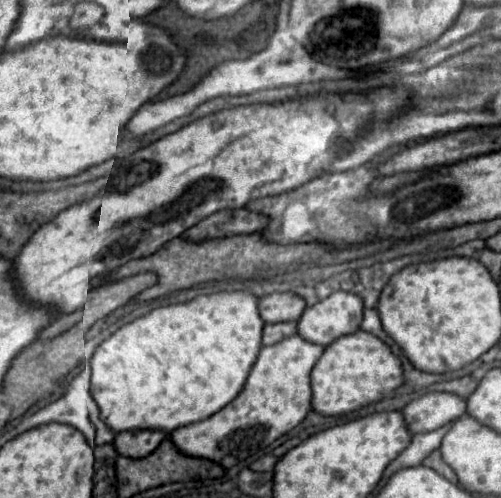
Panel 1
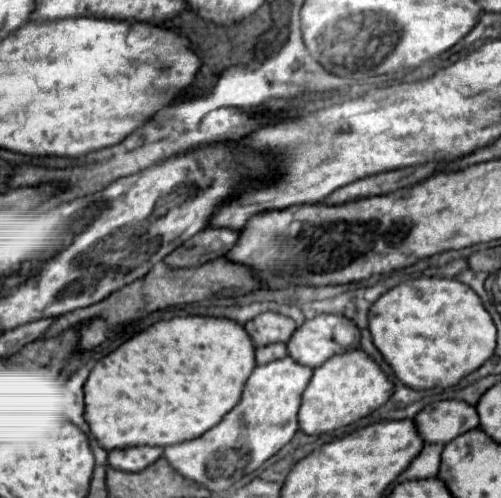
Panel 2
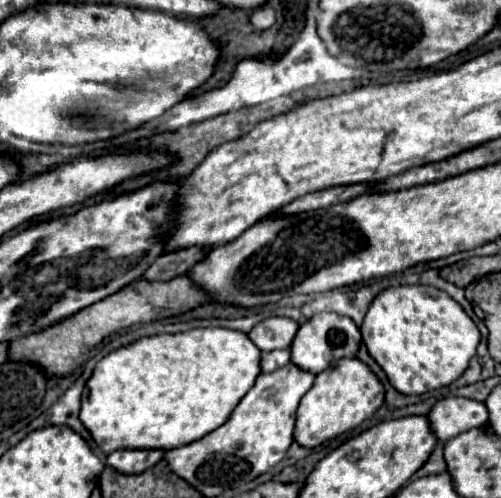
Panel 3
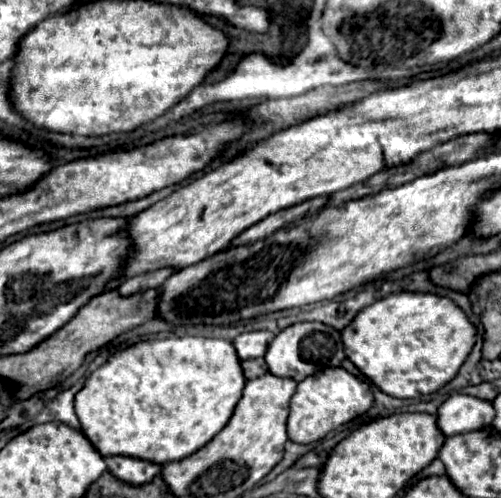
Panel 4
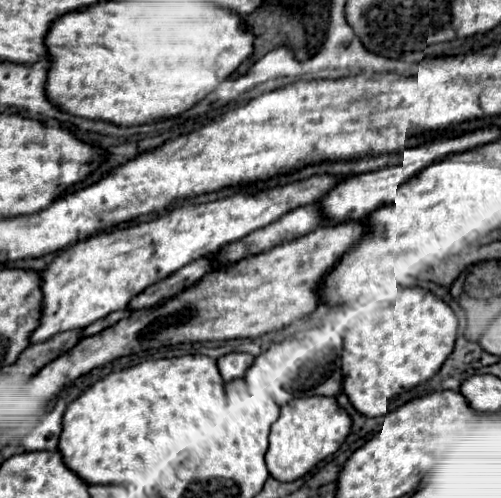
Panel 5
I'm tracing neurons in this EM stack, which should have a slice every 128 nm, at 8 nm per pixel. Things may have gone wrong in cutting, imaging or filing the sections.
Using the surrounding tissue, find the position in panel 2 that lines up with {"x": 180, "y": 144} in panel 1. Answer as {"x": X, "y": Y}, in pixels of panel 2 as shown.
{"x": 180, "y": 157}

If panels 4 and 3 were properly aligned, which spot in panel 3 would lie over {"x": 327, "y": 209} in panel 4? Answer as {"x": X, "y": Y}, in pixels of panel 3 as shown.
{"x": 320, "y": 209}

